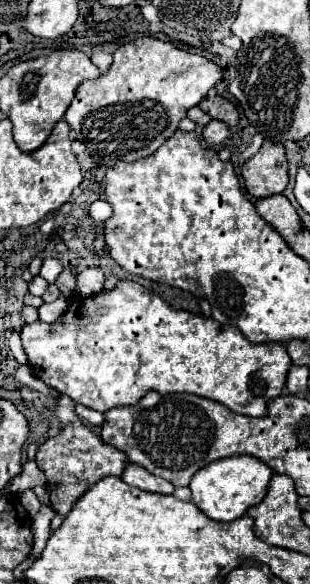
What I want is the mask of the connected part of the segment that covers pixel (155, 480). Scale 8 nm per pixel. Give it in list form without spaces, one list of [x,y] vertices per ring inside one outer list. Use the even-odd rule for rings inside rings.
[[[128,463],[124,473],[122,473],[122,481],[138,487],[142,491],[152,491],[152,493],[160,493],[160,495],[172,495],[174,493],[174,485],[170,481],[164,481],[162,477],[156,477],[152,473],[148,473],[146,469],[142,469],[140,465],[132,465]]]

